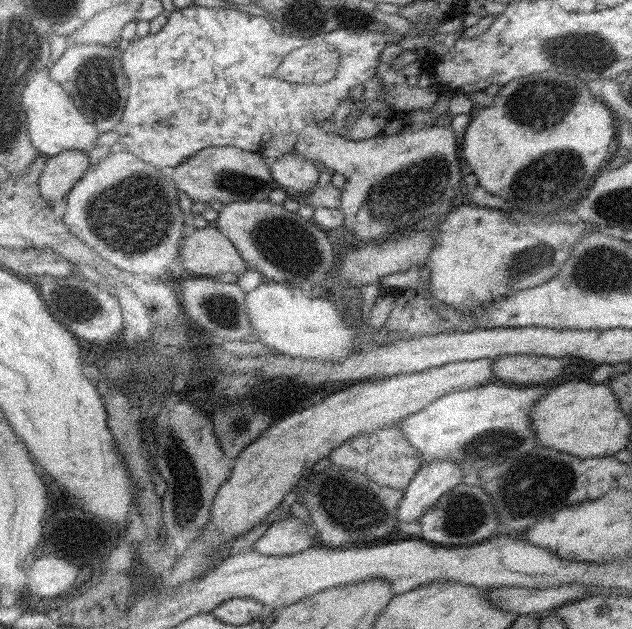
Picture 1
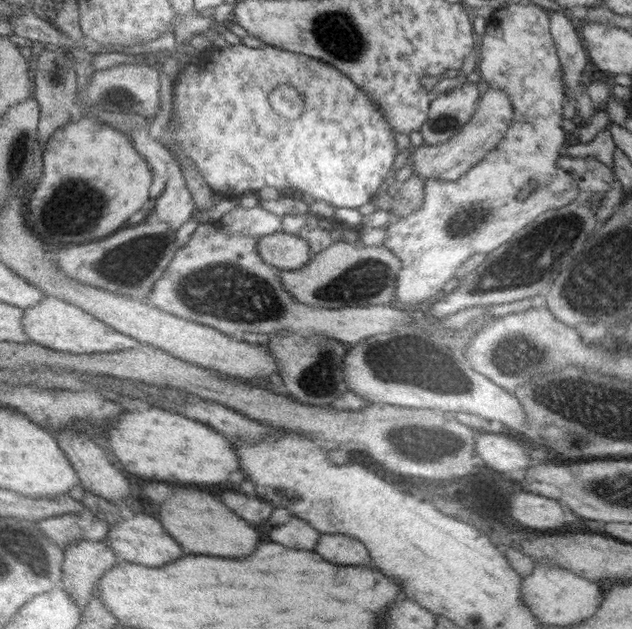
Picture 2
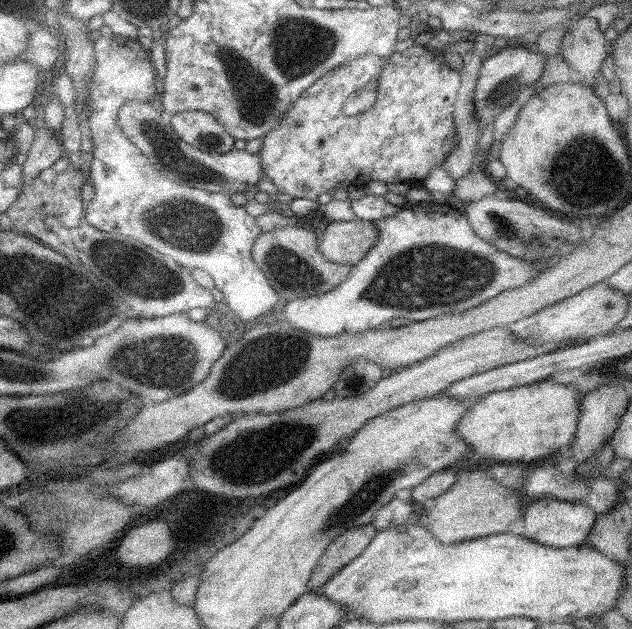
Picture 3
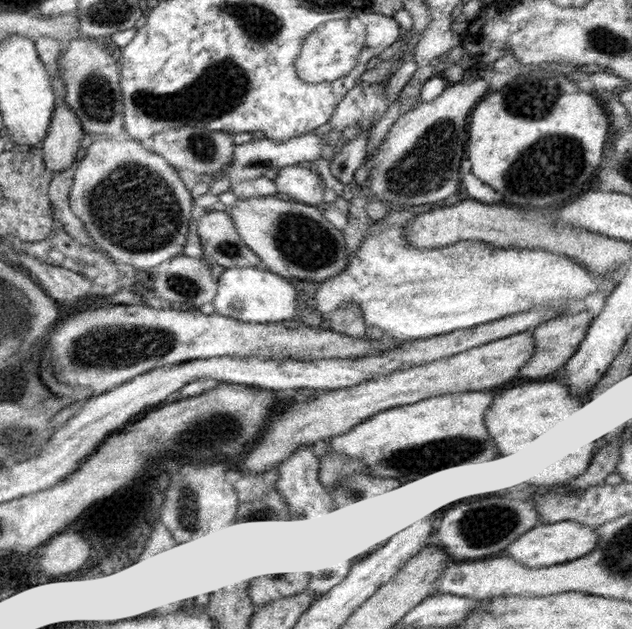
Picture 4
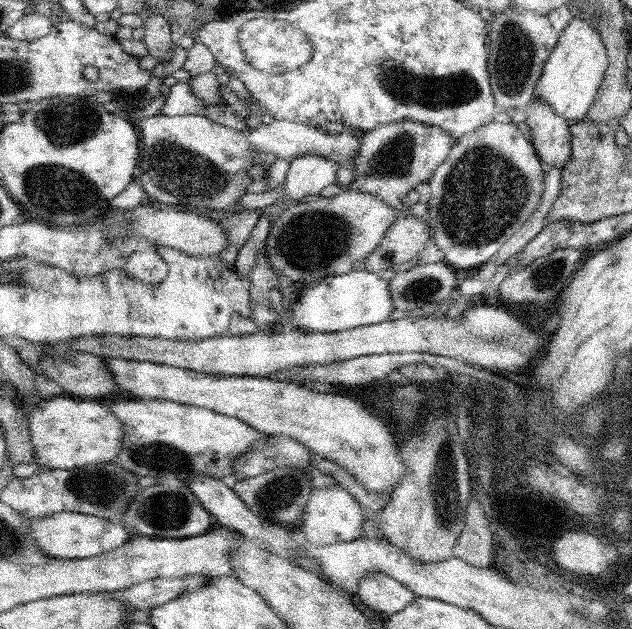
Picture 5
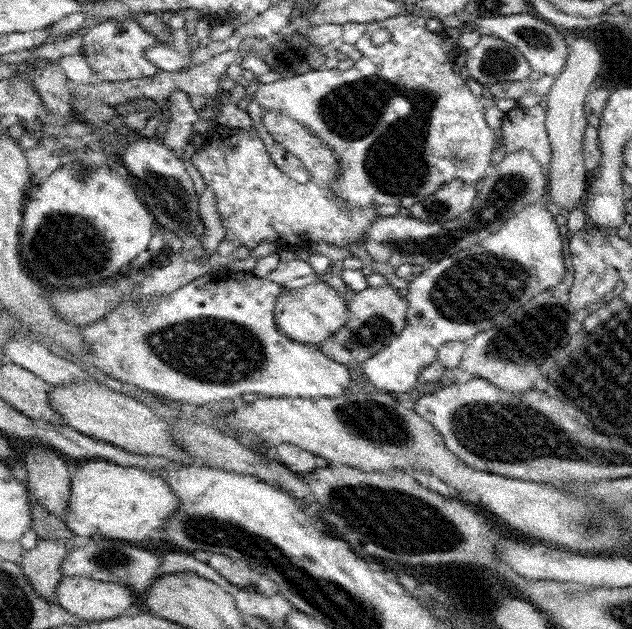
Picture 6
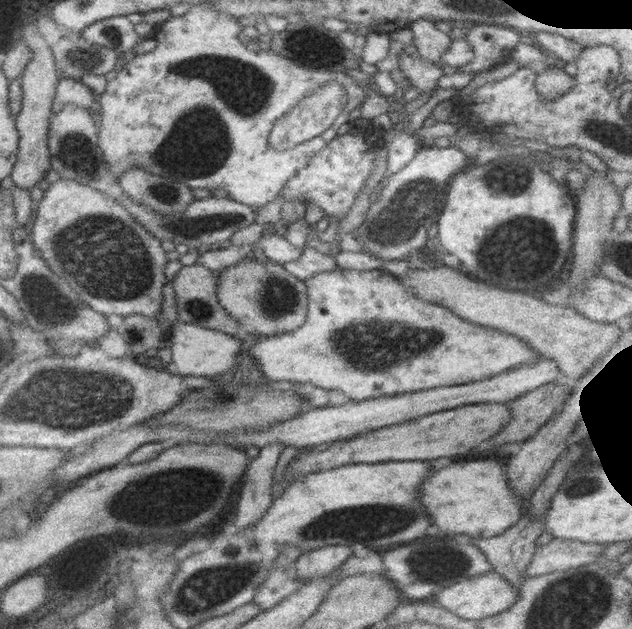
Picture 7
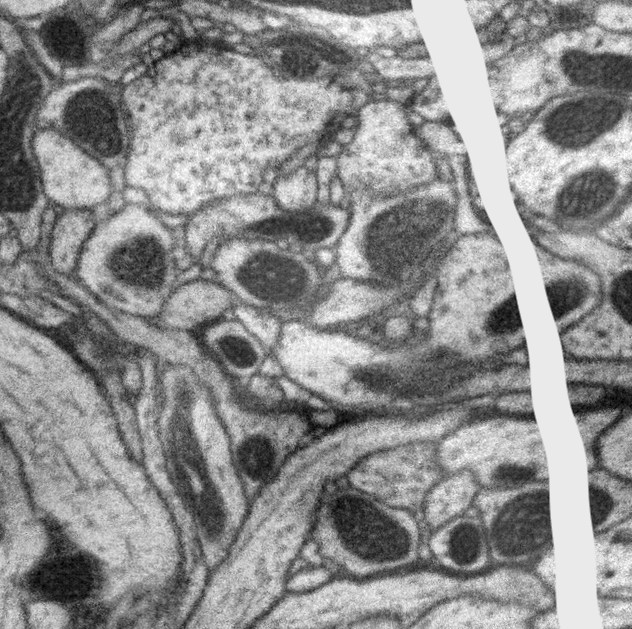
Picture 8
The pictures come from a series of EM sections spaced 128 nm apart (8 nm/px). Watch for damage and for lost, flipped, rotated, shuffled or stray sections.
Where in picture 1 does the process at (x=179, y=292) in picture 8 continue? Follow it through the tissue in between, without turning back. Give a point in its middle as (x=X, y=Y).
(x=210, y=251)

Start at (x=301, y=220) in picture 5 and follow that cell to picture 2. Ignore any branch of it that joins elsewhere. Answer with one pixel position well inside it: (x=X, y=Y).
(x=282, y=252)

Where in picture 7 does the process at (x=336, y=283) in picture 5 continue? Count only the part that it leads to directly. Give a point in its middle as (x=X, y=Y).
(x=197, y=352)

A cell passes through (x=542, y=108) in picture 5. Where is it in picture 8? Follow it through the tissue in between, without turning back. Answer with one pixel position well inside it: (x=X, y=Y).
(x=72, y=227)

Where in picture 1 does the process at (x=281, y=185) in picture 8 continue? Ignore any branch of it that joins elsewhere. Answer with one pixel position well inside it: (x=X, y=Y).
(x=294, y=175)

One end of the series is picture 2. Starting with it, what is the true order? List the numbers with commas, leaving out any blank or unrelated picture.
2, 3, 6, 7, 4, 5, 1, 8

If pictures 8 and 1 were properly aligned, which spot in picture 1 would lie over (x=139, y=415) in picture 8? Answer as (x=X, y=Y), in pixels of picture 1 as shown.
(x=125, y=381)

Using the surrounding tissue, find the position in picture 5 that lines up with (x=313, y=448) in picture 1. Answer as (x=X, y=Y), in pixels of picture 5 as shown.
(x=317, y=429)

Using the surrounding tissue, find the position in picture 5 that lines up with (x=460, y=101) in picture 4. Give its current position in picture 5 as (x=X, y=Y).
(x=139, y=117)

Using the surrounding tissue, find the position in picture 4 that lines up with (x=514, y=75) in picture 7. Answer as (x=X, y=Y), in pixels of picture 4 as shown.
(x=535, y=0)

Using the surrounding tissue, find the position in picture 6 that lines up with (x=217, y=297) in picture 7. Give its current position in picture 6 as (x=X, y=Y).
(x=367, y=315)

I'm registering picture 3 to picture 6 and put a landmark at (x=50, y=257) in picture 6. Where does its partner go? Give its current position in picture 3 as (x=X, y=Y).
(x=604, y=179)

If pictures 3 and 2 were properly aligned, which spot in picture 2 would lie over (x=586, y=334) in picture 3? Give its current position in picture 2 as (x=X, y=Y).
(x=76, y=356)

